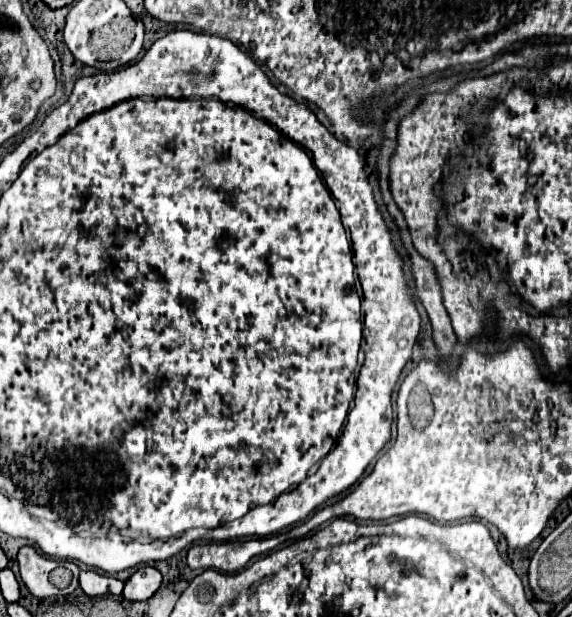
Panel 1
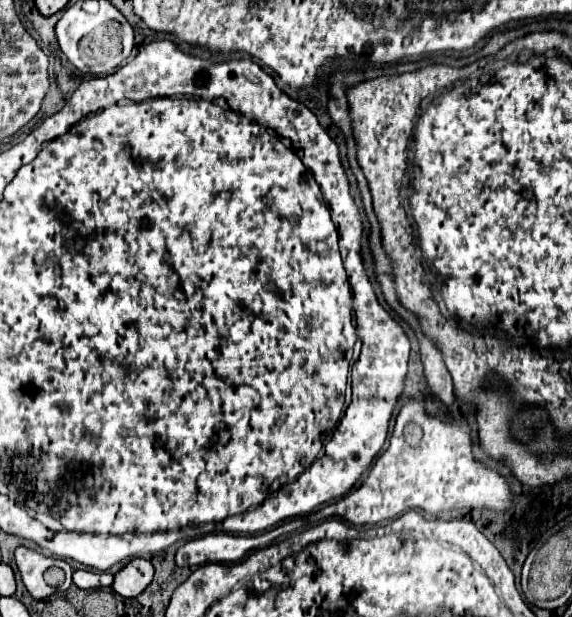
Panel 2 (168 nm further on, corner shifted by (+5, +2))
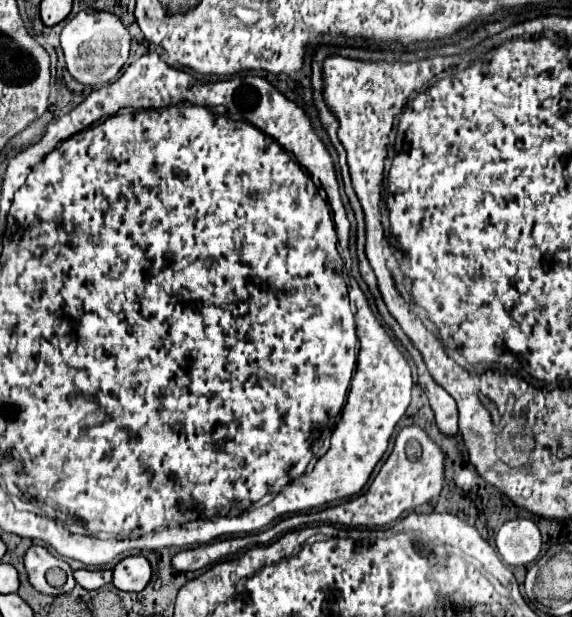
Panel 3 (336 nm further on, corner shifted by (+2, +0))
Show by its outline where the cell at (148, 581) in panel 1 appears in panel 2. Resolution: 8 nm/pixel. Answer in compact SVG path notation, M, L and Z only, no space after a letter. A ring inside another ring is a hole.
M131 559L121 571L115 573L113 591L121 597L137 597L153 579L153 565L147 559Z

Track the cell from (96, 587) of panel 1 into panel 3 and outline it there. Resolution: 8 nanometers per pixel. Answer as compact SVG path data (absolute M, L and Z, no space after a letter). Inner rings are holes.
M78 569L74 571L74 579L80 587L92 591L92 589L100 589L104 585L102 579L102 571L90 571L90 569Z

